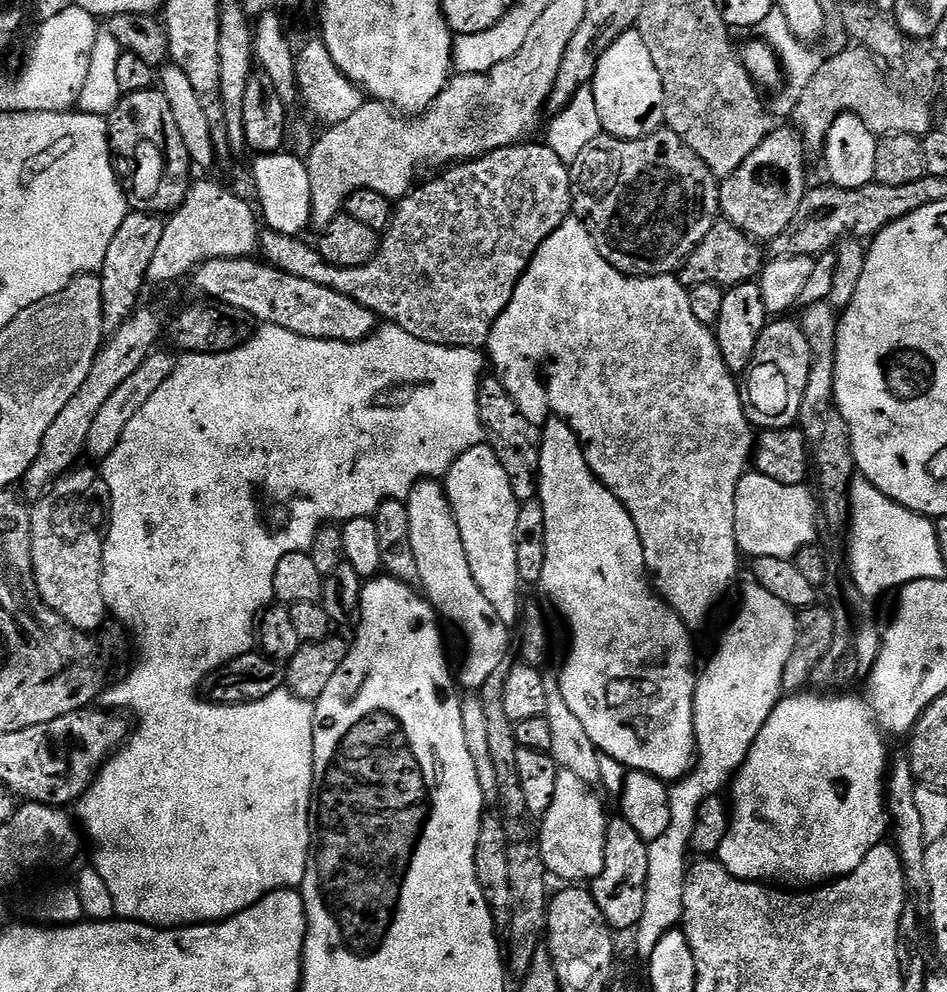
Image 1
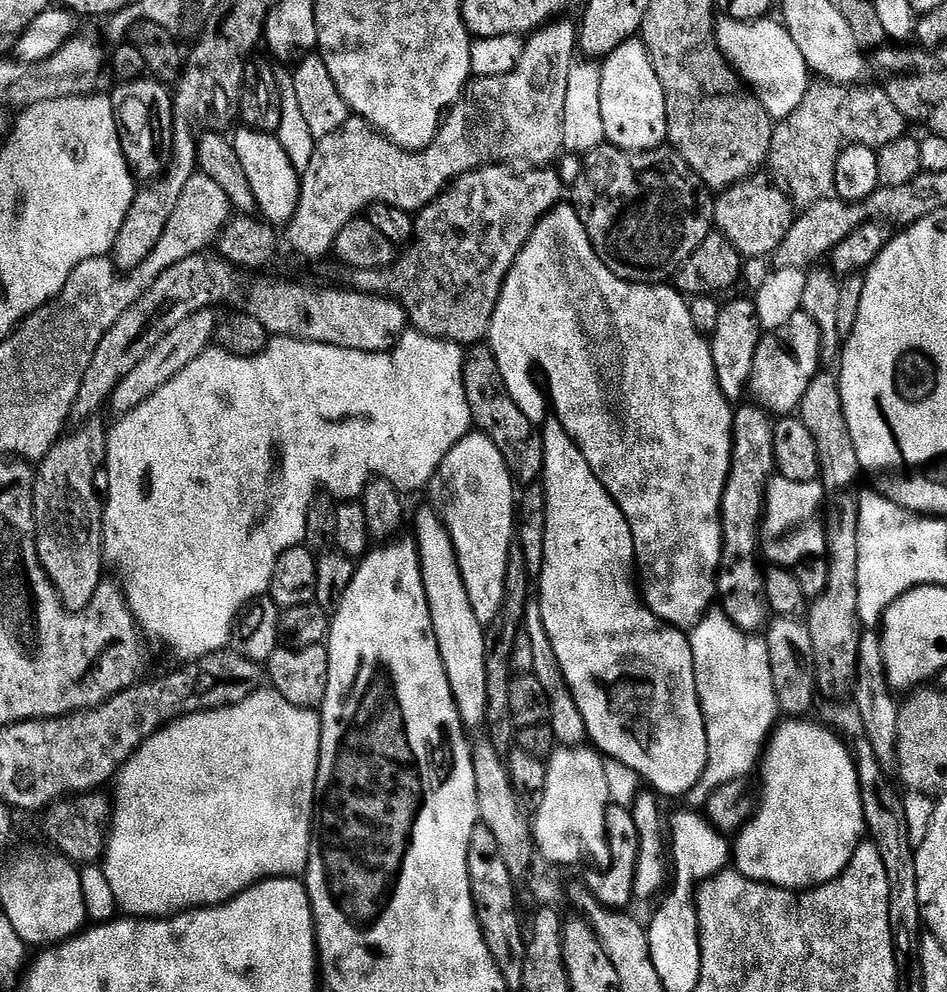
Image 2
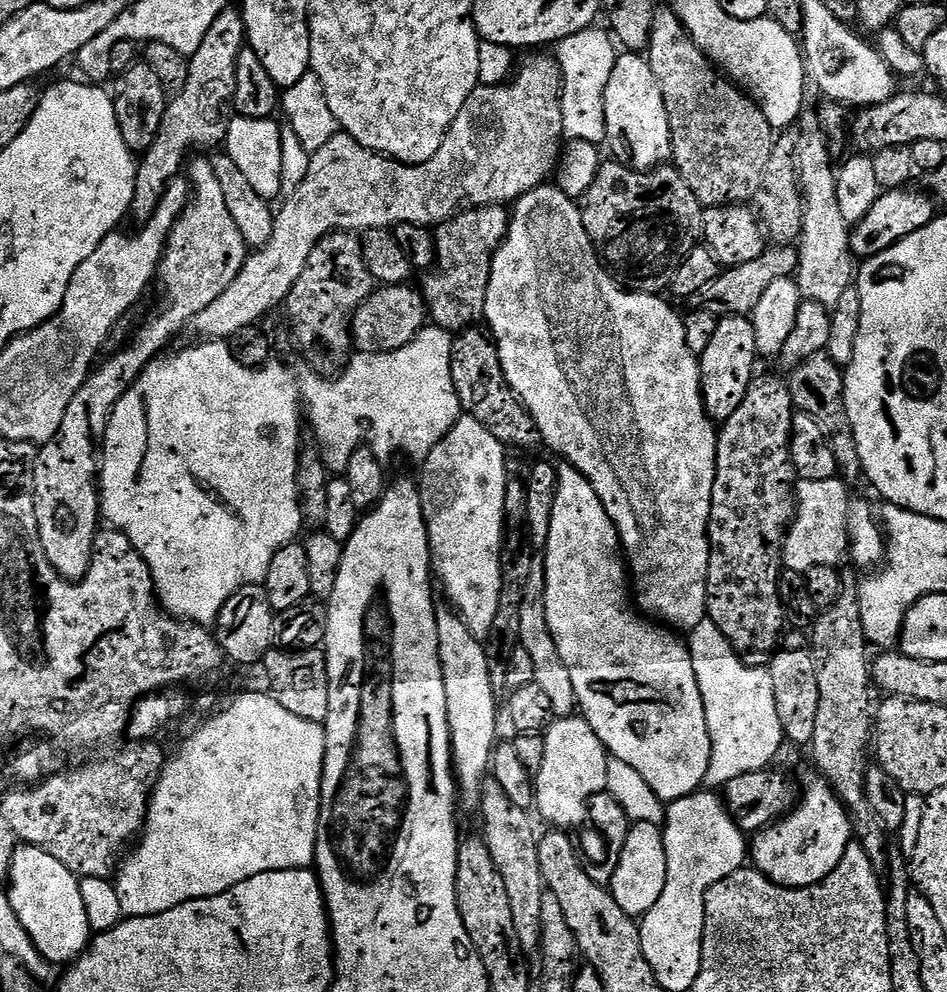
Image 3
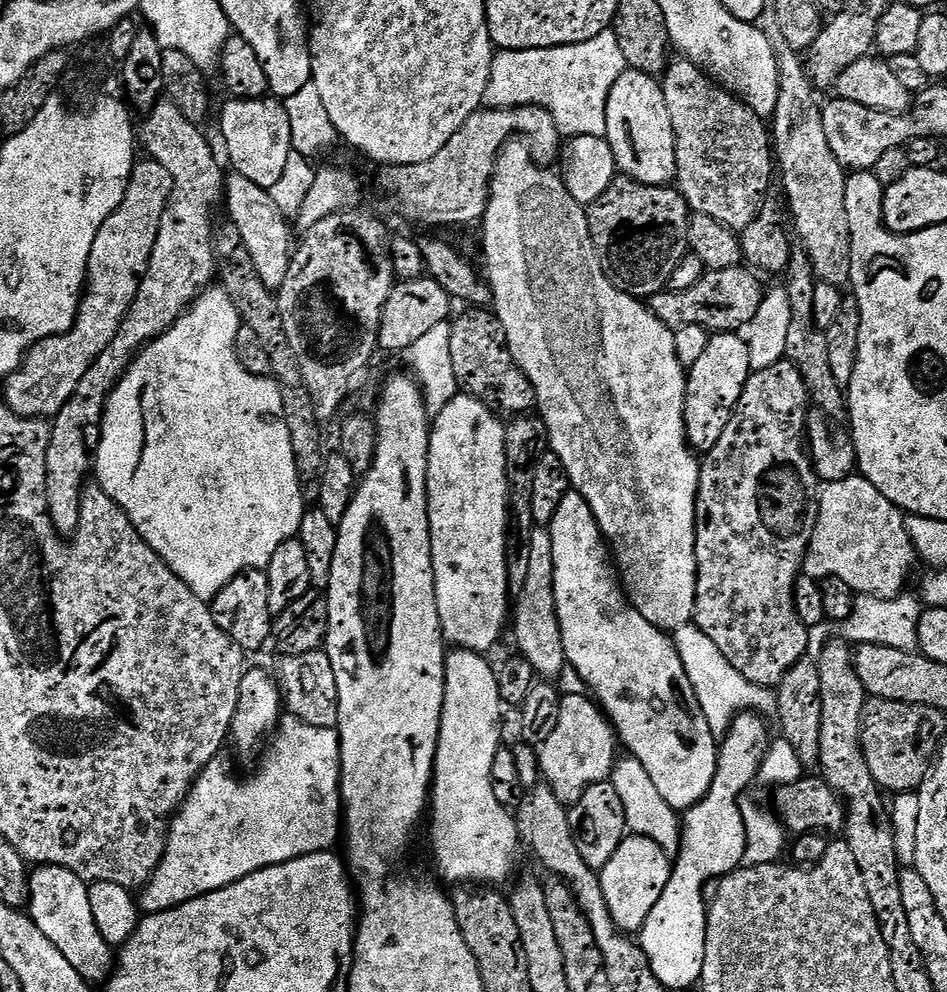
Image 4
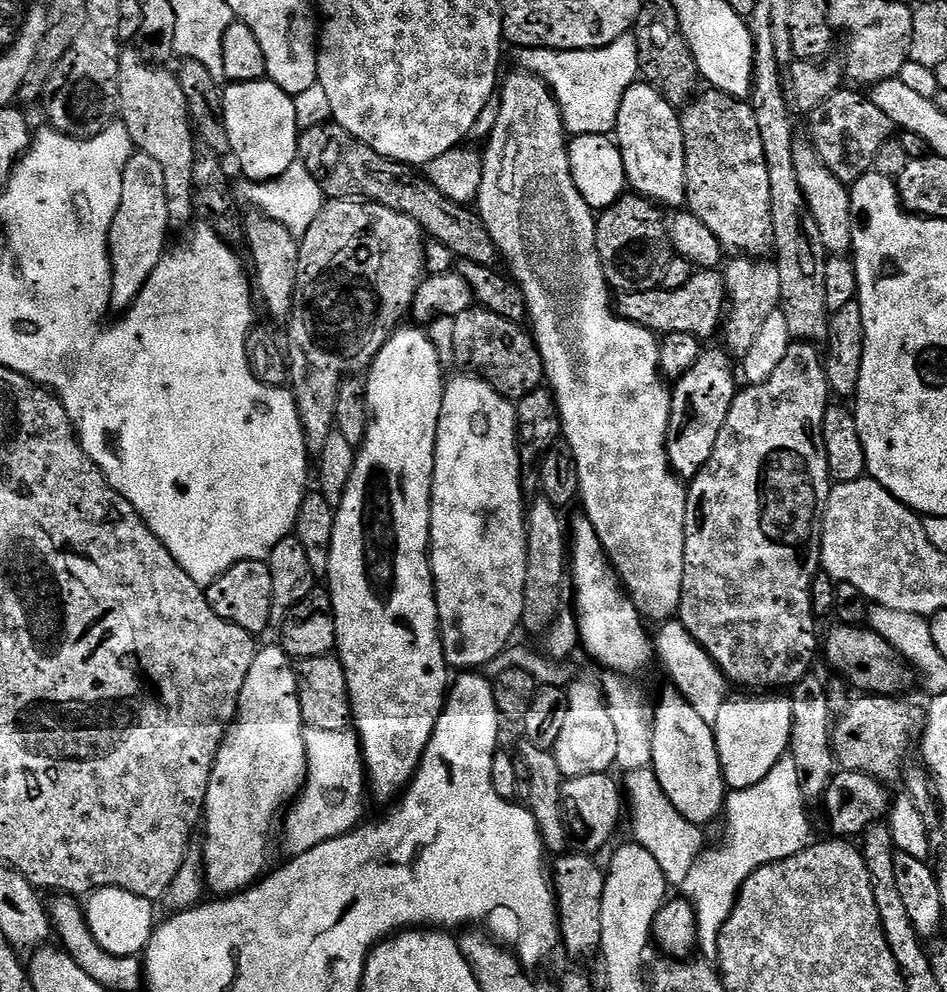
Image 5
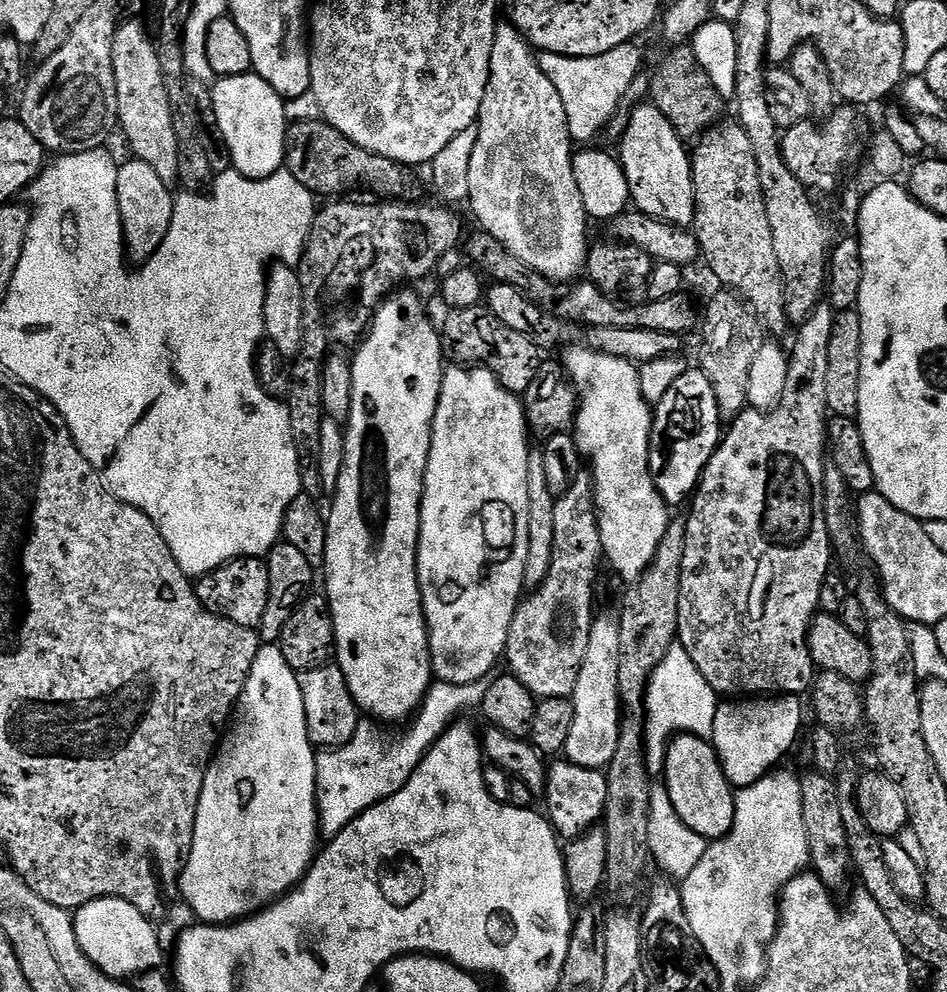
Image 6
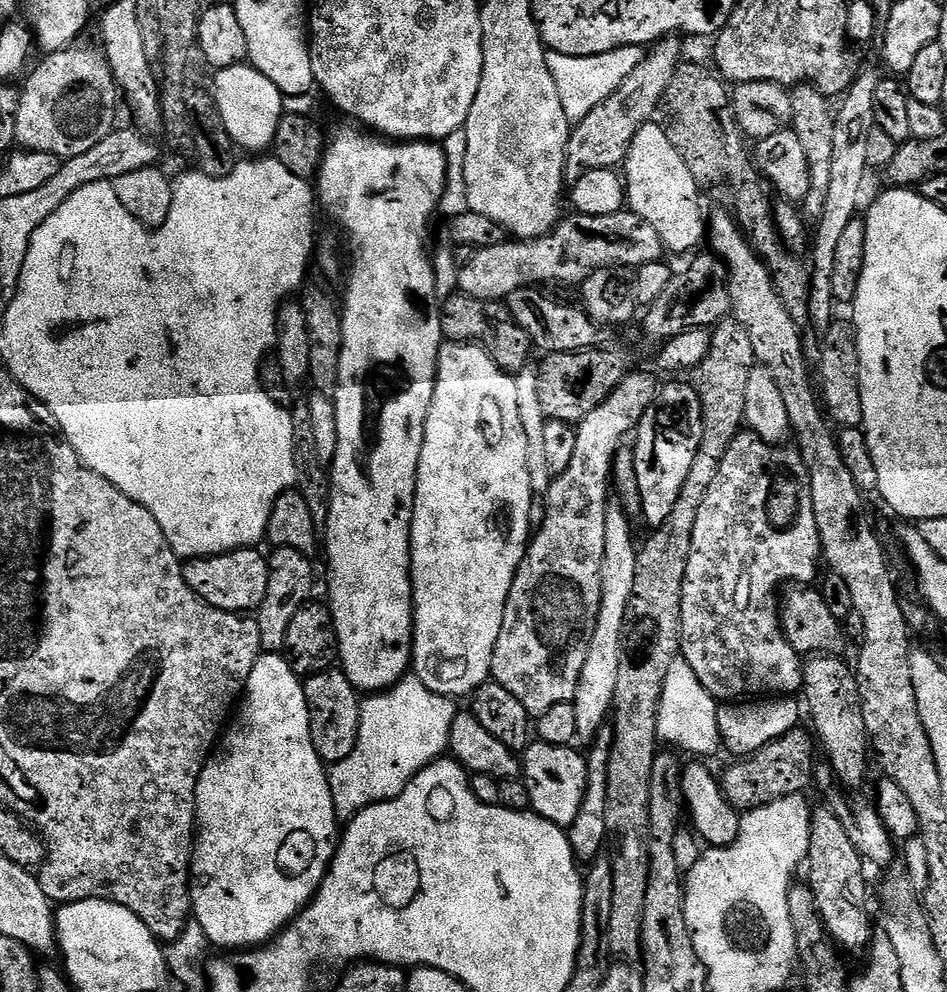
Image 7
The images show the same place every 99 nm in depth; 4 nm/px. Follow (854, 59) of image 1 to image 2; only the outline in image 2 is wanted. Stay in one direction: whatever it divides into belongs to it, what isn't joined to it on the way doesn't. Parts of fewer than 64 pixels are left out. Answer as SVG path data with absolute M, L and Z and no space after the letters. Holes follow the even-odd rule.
M816 80L809 83L806 90L805 97L802 98L802 102L799 103L798 108L794 110L787 119L779 121L773 127L772 130L772 149L768 151L768 158L766 161L767 167L772 167L771 175L775 177L777 181L786 189L791 202L797 209L803 210L809 208L814 202L819 200L825 200L826 197L835 193L835 167L838 166L839 156L842 149L847 145L860 145L862 147L868 147L875 150L886 147L890 142L894 142L898 138L902 138L910 128L909 121L905 120L903 114L898 110L898 106L894 106L894 102L890 102L890 98L884 93L884 89L879 86L873 86L873 88L867 88L867 83L861 82L858 84L834 84L831 81Z

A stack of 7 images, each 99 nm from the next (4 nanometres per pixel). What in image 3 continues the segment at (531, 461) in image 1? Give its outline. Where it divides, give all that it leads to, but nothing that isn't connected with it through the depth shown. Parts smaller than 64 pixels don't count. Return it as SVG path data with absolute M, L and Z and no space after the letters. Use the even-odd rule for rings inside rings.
M473 326L459 333L452 342L452 377L461 409L478 422L482 422L482 426L486 426L486 430L490 430L490 434L494 434L494 438L498 438L498 442L502 442L505 449L521 448L524 452L532 452L542 444L538 426L524 403L517 398L515 390L506 382L495 340L485 331L479 332L480 330L479 327Z

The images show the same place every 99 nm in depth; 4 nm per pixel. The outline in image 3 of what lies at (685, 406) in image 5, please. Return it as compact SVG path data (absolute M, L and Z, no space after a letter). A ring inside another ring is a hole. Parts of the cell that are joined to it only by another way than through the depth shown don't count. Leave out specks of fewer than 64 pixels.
M726 316L716 321L714 338L710 338L710 346L699 353L700 393L704 396L704 410L709 420L723 422L742 406L742 398L746 398L746 390L752 385L757 375L756 335L751 319L746 316Z

